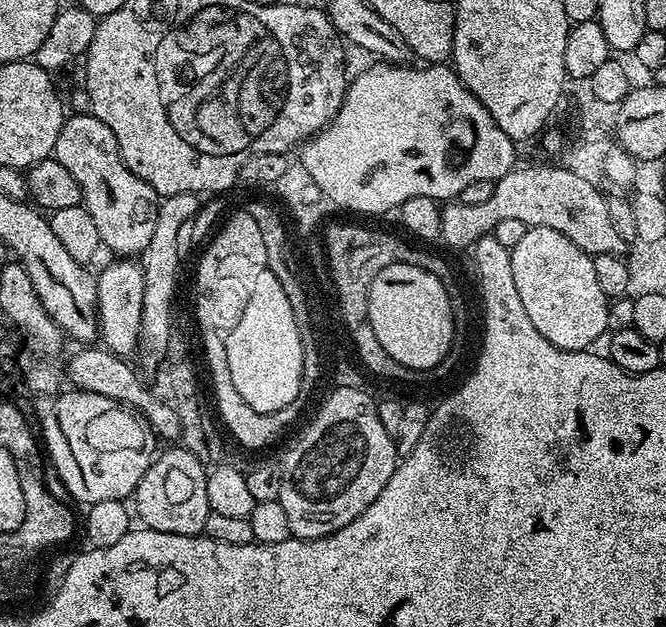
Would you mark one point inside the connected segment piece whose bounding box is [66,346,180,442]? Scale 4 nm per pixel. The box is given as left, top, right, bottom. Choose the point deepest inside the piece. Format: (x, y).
(97, 370)

